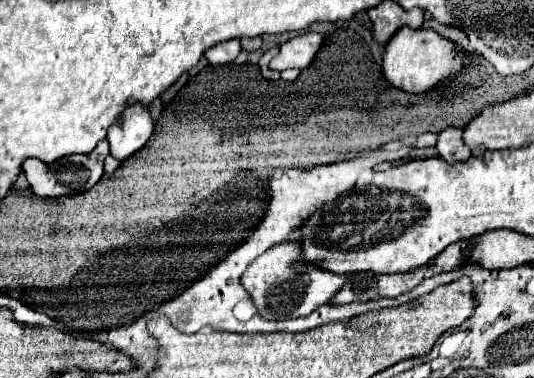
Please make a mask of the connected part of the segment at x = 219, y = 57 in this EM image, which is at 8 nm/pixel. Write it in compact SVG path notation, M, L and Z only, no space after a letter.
M232 40L232 42L224 42L224 44L216 44L212 50L208 50L204 56L210 64L228 64L234 62L238 58L238 54L242 52L240 40Z

